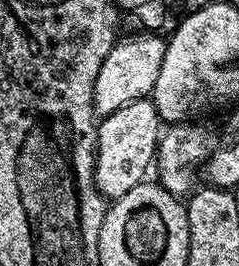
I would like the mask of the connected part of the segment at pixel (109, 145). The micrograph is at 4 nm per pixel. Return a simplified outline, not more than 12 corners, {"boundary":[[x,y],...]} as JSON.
{"boundary":[[148,98],[96,128],[96,189],[145,183],[161,135]]}

